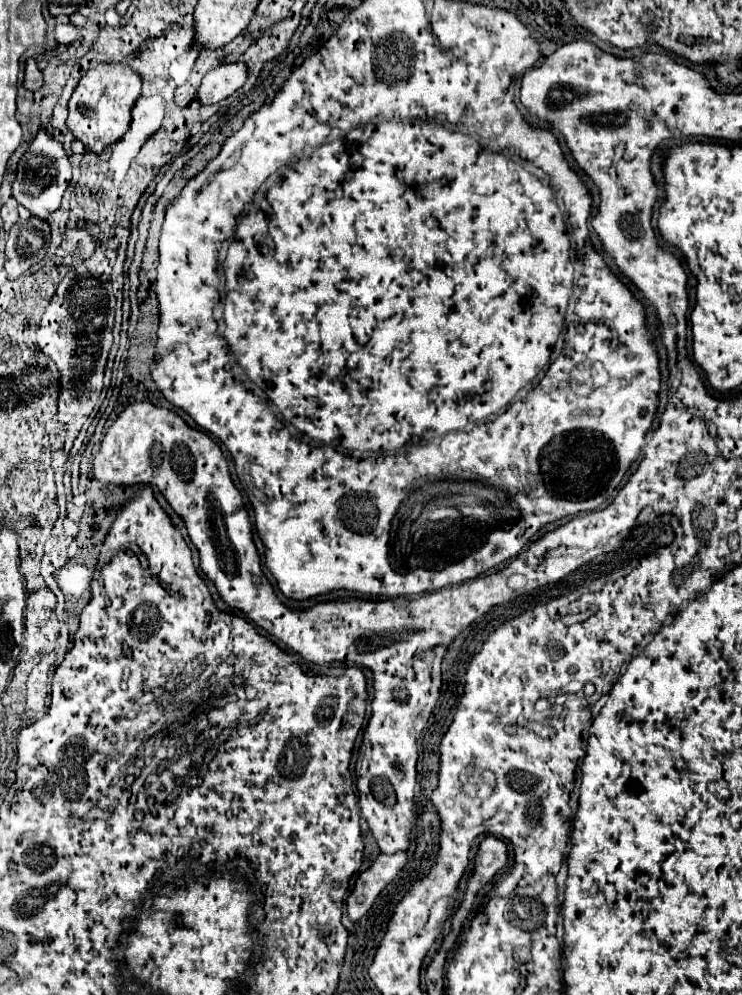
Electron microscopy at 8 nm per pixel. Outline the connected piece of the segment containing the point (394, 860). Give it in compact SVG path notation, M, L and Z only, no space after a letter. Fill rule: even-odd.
M397 851L393 855L377 855L377 859L371 863L369 869L361 871L355 879L355 887L349 893L345 905L347 915L351 921L359 921L373 905L377 893L393 881L393 877L405 867L407 855L403 851Z

